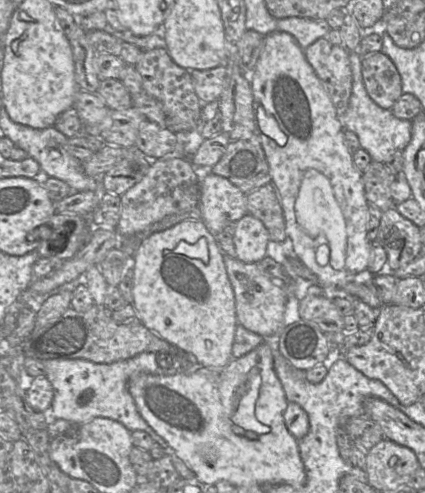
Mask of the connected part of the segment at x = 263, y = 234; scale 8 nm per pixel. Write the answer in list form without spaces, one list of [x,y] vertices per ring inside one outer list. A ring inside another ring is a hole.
[[[246,213],[233,228],[236,258],[244,263],[258,263],[266,257],[269,234],[264,224]]]

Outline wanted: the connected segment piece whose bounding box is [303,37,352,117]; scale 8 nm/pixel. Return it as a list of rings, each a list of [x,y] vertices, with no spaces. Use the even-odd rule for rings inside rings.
[[[323,37],[305,48],[303,53],[325,87],[338,117],[342,117],[352,92],[350,51]]]

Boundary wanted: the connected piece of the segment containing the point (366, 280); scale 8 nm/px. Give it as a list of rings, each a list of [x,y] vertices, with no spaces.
[[[367,270],[359,273],[355,280],[338,285],[339,288],[330,288],[322,284],[323,296],[333,300],[337,297],[360,300],[374,309],[379,309],[384,303],[372,283],[374,275]]]

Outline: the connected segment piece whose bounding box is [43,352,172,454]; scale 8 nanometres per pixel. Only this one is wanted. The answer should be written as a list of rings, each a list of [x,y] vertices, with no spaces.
[[[143,352],[131,359],[110,364],[94,363],[85,359],[50,359],[43,363],[45,376],[53,388],[51,409],[44,412],[47,425],[55,419],[80,425],[96,417],[110,418],[121,423],[130,432],[145,431],[163,448],[164,453],[167,454],[167,447],[172,449],[140,415],[128,388],[129,378],[134,373],[160,374],[156,353]]]

